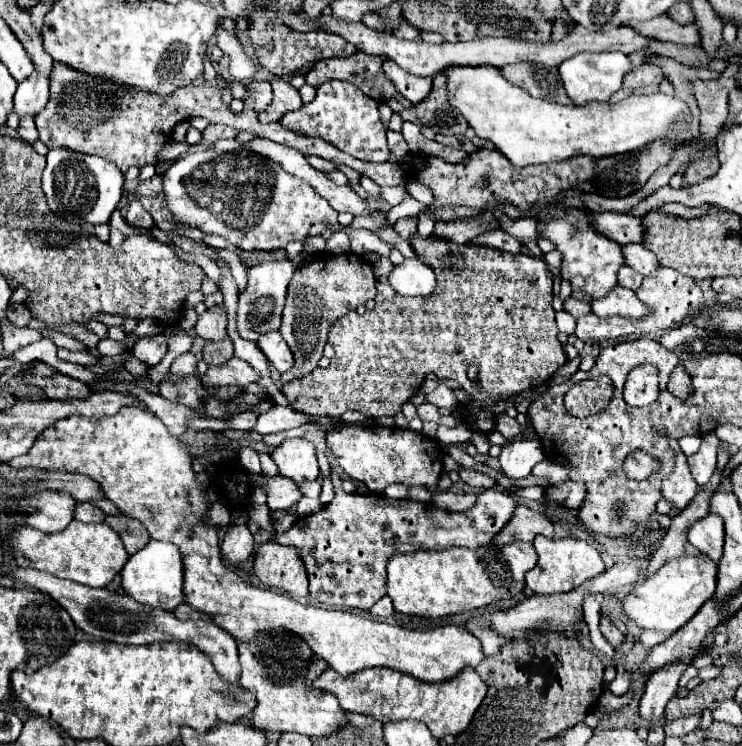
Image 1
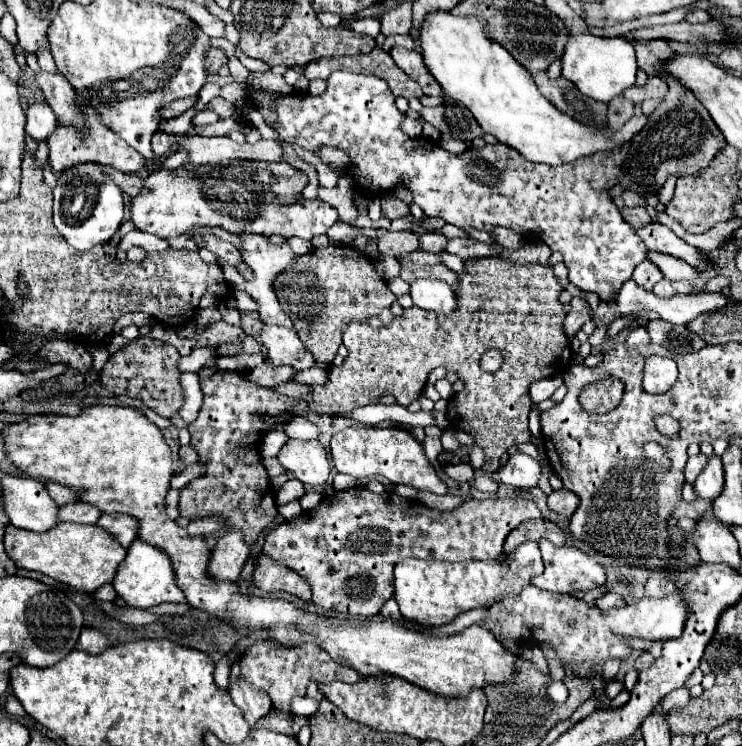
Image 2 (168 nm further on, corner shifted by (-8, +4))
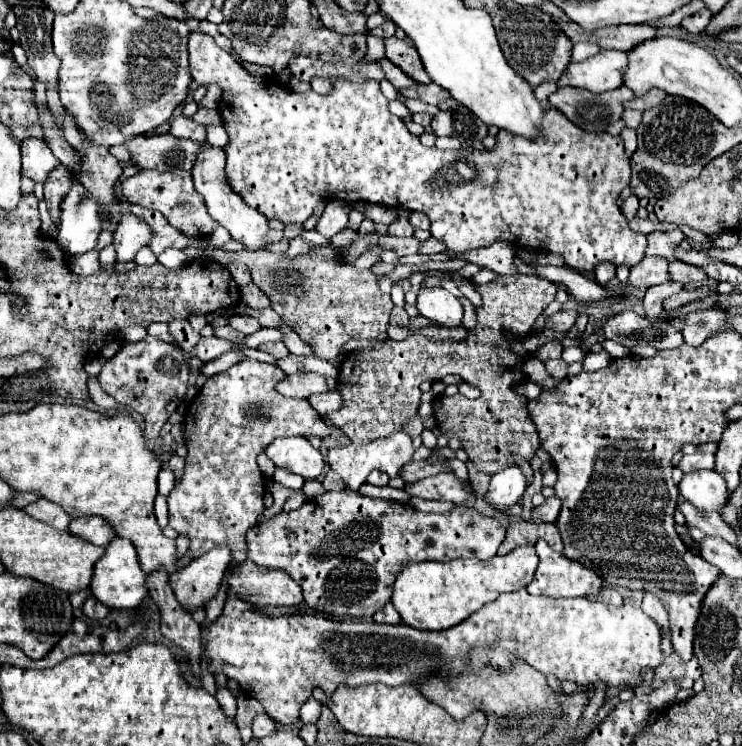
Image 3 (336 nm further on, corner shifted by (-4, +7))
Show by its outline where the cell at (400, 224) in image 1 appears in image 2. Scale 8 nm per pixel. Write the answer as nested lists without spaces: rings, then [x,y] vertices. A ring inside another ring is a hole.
[[[386,232],[378,238],[378,250],[380,254],[400,256],[410,254],[416,250],[416,234],[414,232]]]

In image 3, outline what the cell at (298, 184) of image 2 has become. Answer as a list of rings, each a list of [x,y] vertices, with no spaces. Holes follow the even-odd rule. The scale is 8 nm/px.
[[[192,33],[190,41],[188,41],[188,53],[190,53],[190,75],[198,85],[210,85],[210,83],[218,83],[222,89],[222,101],[220,101],[220,113],[224,119],[224,127],[226,133],[230,137],[230,143],[226,145],[226,177],[228,183],[242,195],[244,203],[254,207],[256,211],[260,211],[262,215],[266,215],[268,219],[278,219],[282,223],[304,223],[314,207],[318,205],[318,199],[342,199],[342,201],[368,201],[368,203],[378,203],[378,205],[386,205],[386,207],[408,207],[412,211],[422,211],[428,215],[430,219],[430,233],[432,237],[440,239],[446,243],[448,249],[454,251],[470,251],[470,249],[478,249],[478,247],[488,247],[496,241],[510,241],[514,245],[526,247],[526,249],[534,249],[534,251],[550,251],[550,253],[558,253],[564,257],[566,267],[578,271],[578,273],[592,273],[596,269],[598,263],[612,263],[612,265],[626,265],[626,267],[634,267],[644,259],[644,251],[648,247],[646,235],[644,233],[636,233],[628,227],[628,219],[624,217],[624,213],[620,211],[616,199],[620,195],[620,191],[624,187],[628,187],[630,183],[630,159],[626,157],[626,147],[622,137],[614,137],[610,133],[588,133],[578,129],[572,121],[568,121],[566,117],[562,117],[562,113],[554,111],[552,107],[546,109],[546,117],[544,117],[544,133],[542,133],[542,141],[526,141],[524,137],[514,137],[512,133],[500,131],[496,135],[496,145],[492,149],[474,149],[474,147],[460,147],[456,151],[442,151],[438,147],[424,147],[420,143],[420,139],[416,135],[412,135],[406,125],[402,123],[400,117],[392,115],[388,109],[388,99],[382,95],[378,81],[364,81],[364,83],[356,83],[344,77],[336,77],[332,79],[332,91],[328,95],[318,95],[312,89],[304,91],[304,93],[296,93],[290,89],[284,89],[278,83],[266,83],[266,79],[262,77],[254,77],[250,75],[228,51],[220,49],[214,39],[210,35],[204,33]]]

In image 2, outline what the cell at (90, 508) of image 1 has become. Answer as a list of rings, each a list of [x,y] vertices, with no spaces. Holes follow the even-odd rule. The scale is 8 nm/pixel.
[[[74,502],[74,504],[64,504],[58,510],[58,520],[60,522],[74,522],[74,524],[96,524],[100,518],[98,508],[84,504],[84,502]]]

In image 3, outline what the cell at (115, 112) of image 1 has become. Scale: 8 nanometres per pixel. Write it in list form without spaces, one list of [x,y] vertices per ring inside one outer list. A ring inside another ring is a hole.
[[[58,165],[44,183],[44,199],[48,201],[48,207],[50,207],[50,213],[52,213],[52,219],[56,225],[58,225],[60,201],[62,201],[64,193],[70,189],[70,185],[72,185],[72,173],[64,165]]]

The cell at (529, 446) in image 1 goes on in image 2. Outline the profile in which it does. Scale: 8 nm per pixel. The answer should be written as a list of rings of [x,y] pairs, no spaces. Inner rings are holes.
[[[514,454],[510,460],[498,470],[498,480],[508,488],[528,490],[534,488],[540,480],[540,464],[528,454]]]

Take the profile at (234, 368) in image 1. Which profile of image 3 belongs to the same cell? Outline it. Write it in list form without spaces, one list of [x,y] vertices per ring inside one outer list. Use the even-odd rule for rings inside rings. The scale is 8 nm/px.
[[[294,373],[286,375],[276,383],[276,391],[286,395],[286,397],[296,397],[296,399],[306,399],[312,393],[324,393],[326,381],[318,373]]]

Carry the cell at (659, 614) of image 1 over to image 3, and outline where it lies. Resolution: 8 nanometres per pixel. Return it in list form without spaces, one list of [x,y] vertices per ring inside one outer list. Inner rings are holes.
[[[526,589],[504,593],[494,603],[486,603],[480,611],[470,615],[466,621],[444,629],[444,631],[420,631],[410,625],[380,625],[374,621],[330,621],[320,615],[292,615],[292,617],[264,617],[258,615],[240,601],[236,595],[226,599],[222,615],[208,627],[208,657],[210,671],[218,669],[240,683],[248,697],[262,703],[266,713],[278,723],[298,721],[300,705],[310,697],[314,687],[322,687],[330,697],[338,685],[358,687],[364,683],[386,683],[400,685],[420,681],[430,675],[432,669],[444,667],[448,673],[460,673],[464,663],[470,667],[494,665],[506,667],[512,657],[524,659],[528,665],[540,673],[556,675],[558,679],[568,679],[578,685],[592,687],[598,679],[608,687],[634,687],[642,681],[640,671],[644,667],[656,669],[662,663],[660,625],[648,617],[640,607],[634,605],[604,605],[600,601],[590,601],[588,597],[578,599],[554,599],[542,595],[530,595]]]

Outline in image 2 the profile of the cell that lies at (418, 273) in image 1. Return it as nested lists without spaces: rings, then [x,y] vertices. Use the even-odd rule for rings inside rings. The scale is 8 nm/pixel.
[[[418,278],[416,282],[412,282],[410,296],[414,300],[414,306],[430,312],[450,314],[456,308],[454,292],[446,282],[436,278]]]

